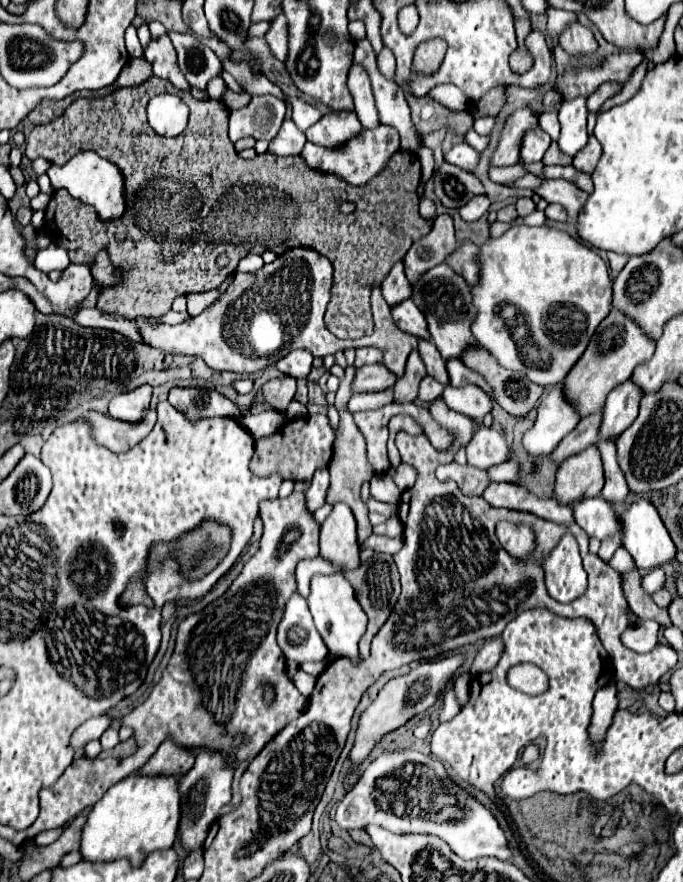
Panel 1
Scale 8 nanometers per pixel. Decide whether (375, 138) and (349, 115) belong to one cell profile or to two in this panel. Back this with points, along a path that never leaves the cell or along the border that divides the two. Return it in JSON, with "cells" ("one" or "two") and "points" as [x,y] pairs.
{"cells":"two","points":[[308,141],[326,146],[327,148],[341,147],[353,136],[356,136],[362,128]]}

